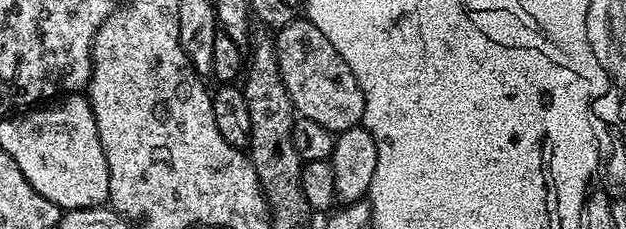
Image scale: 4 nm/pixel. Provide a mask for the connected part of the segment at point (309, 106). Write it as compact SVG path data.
M295 19L276 30L275 48L283 87L287 87L287 95L291 95L291 103L300 116L315 119L319 127L327 127L334 135L362 124L365 93L359 87L351 67L343 63L343 55L331 47L327 35L323 35L315 23Z

